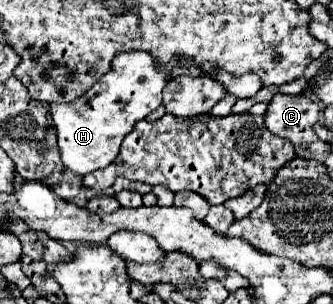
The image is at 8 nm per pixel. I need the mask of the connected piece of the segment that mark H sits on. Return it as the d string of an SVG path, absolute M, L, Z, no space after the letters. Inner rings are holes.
M145 50L119 52L111 62L111 70L85 96L69 104L51 104L63 164L75 174L107 168L117 158L121 142L133 126L162 104L163 86L171 70L189 66L191 60L183 56L173 56L167 64L159 64L151 52Z

